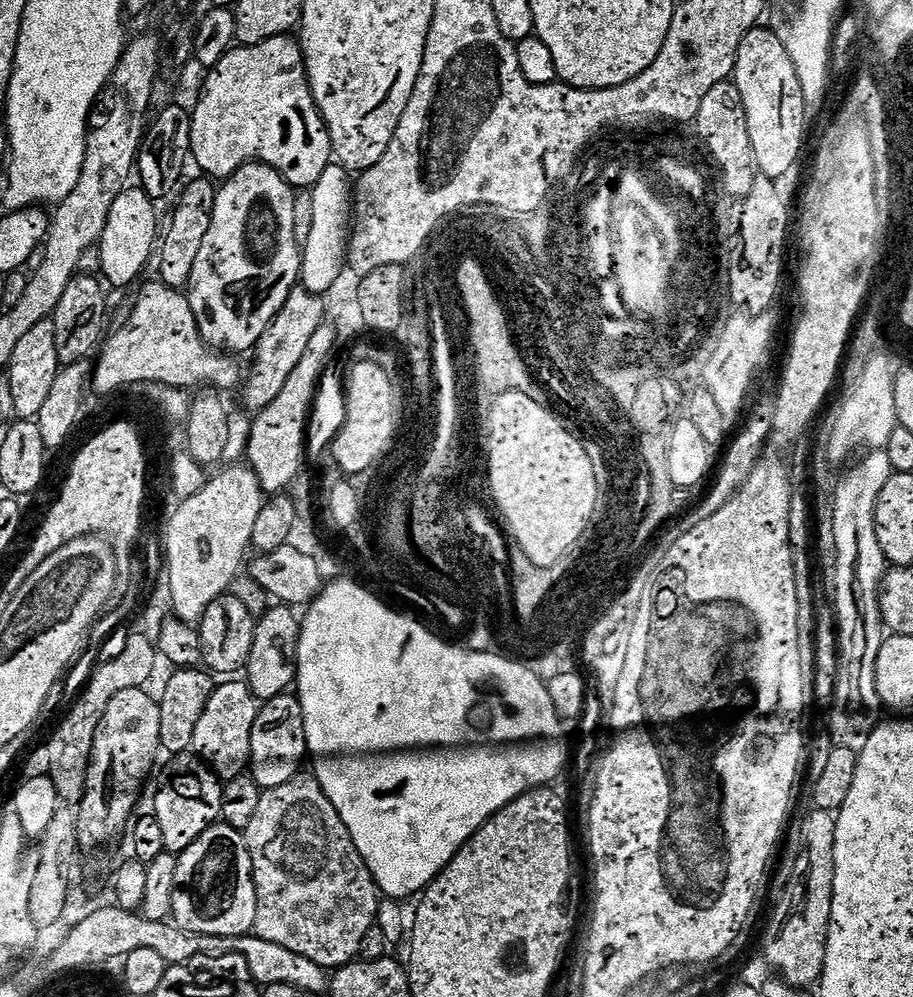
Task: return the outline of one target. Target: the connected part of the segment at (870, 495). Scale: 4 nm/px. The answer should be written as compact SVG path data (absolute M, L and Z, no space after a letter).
M872 450L867 454L861 455L856 465L845 474L844 477L837 479L834 484L833 498L833 514L834 514L834 535L835 545L838 546L838 562L837 562L837 574L836 583L834 585L834 592L836 592L836 600L834 599L834 611L836 614L836 630L840 638L840 665L838 666L838 678L836 679L836 695L832 697L832 703L830 705L830 711L832 711L832 717L828 720L828 732L832 735L832 744L838 748L845 748L846 750L854 750L860 753L866 746L866 742L870 738L870 734L876 728L877 724L881 723L882 705L879 698L878 690L875 686L875 664L878 662L878 654L883 646L883 642L886 637L886 629L884 627L884 619L880 617L880 585L884 578L886 571L886 561L882 554L882 546L878 546L878 534L876 533L876 507L878 506L878 494L882 494L883 488L886 486L886 482L890 482L893 471L890 466L890 458L887 451L884 450Z

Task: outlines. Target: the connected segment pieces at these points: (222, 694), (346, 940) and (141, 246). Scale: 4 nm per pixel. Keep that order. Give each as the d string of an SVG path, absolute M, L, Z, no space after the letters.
M222 683L215 689L207 714L198 719L195 739L204 743L202 759L221 781L227 782L246 772L252 759L252 731L256 721L257 705L247 687L236 689Z
M299 772L293 780L286 782L277 788L269 788L261 791L258 810L254 813L254 818L248 828L243 830L244 840L248 843L250 858L252 859L252 877L256 887L256 926L255 935L266 938L266 942L275 942L277 946L286 946L286 950L294 950L294 954L302 954L302 958L310 958L310 962L318 962L326 970L335 970L355 961L361 955L360 943L368 936L368 931L373 931L378 914L379 904L382 899L382 893L376 886L376 879L370 874L362 854L354 846L350 838L350 830L342 822L338 810L326 798L322 786L316 781L315 775L310 772Z
M129 186L122 194L118 194L118 198L114 198L114 206L110 206L106 226L98 241L101 250L101 273L109 285L112 283L116 288L124 288L127 284L134 283L139 278L140 271L147 266L148 259L152 254L154 256L154 249L158 244L158 217L152 202L152 197L147 196L139 186Z

